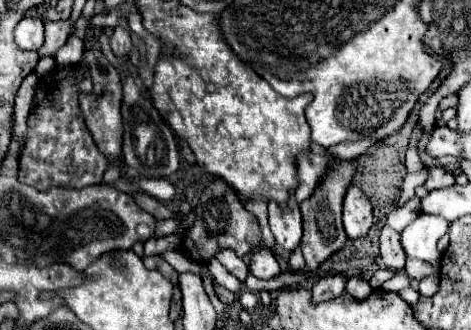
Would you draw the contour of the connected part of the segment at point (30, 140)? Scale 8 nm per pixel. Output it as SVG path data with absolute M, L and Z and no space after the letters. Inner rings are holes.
M79 61L77 65L71 67L55 67L53 73L47 73L45 77L39 79L35 87L35 97L33 97L33 109L29 113L29 125L27 125L27 135L21 145L21 157L19 157L19 181L25 185L31 185L39 191L51 189L51 187L89 187L95 183L101 183L103 171L107 169L105 157L99 153L97 145L91 139L91 133L83 121L83 115L79 111L79 95L81 93L91 93L93 83L89 77L89 67L85 61ZM77 69L83 69L85 73L79 77Z

